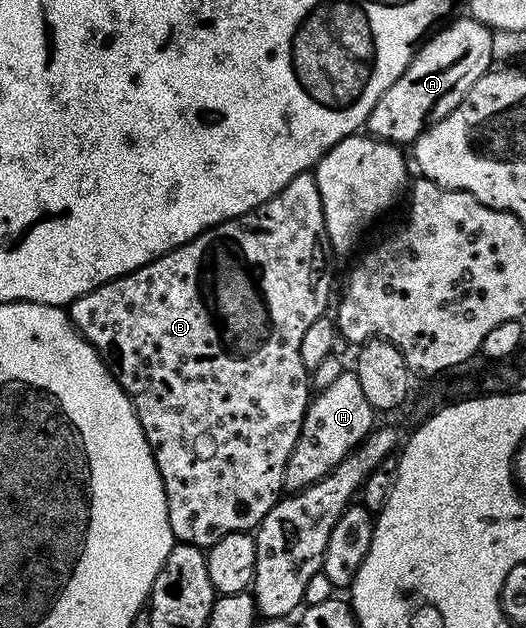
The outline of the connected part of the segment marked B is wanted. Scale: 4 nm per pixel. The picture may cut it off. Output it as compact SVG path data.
M310 171L299 172L277 195L258 204L253 210L205 229L197 238L150 260L129 274L97 286L69 305L71 323L94 346L99 357L111 369L115 381L131 398L131 405L141 422L141 430L149 442L157 470L161 474L167 499L169 530L173 530L178 543L192 544L206 550L225 538L225 534L251 532L259 527L265 514L269 514L269 510L280 500L284 491L285 466L301 434L301 422L309 403L309 369L301 362L301 337L313 322L317 322L319 316L328 311L331 259L333 256L327 243L325 214L321 210L321 194L317 194L317 182Z

